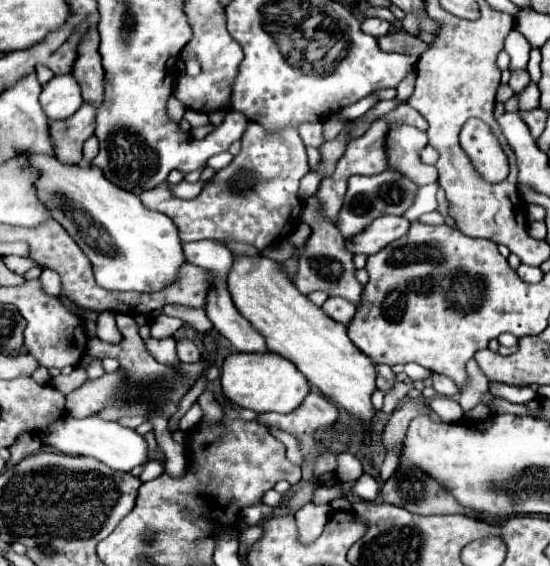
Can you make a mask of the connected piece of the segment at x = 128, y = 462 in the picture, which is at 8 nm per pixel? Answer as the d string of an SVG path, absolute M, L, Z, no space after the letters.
M66 415L64 419L54 421L46 435L42 437L44 445L50 445L52 449L68 455L92 455L104 465L112 467L114 471L130 471L138 465L144 465L148 461L148 443L142 435L138 435L134 429L122 427L120 423L104 421L98 417L86 417L86 419L74 419Z

